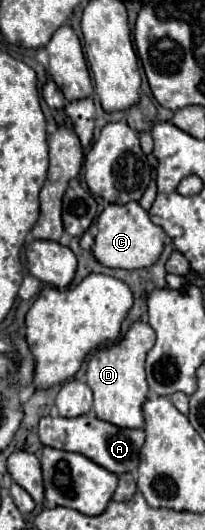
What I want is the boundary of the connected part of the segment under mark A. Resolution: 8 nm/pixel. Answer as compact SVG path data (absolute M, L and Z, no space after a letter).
M82 415L76 419L66 419L66 417L42 417L40 419L40 429L38 429L40 441L48 447L64 449L64 451L76 451L80 455L88 455L96 465L112 471L114 475L124 475L132 473L138 469L140 463L140 449L144 445L144 429L122 429L112 423L100 421L94 415Z

